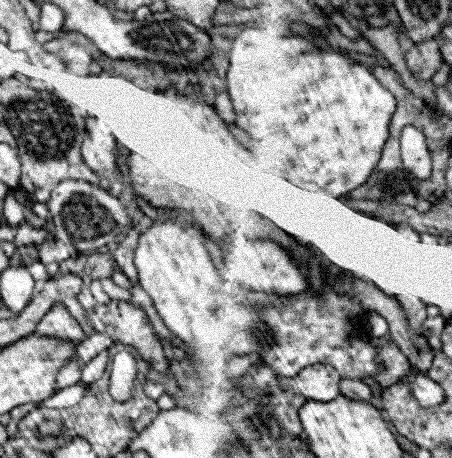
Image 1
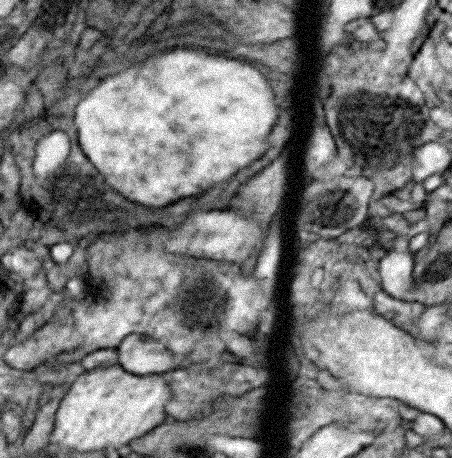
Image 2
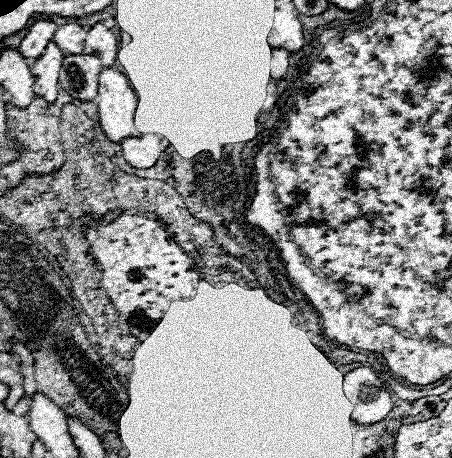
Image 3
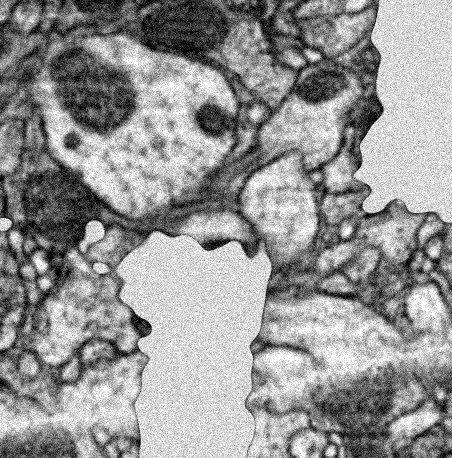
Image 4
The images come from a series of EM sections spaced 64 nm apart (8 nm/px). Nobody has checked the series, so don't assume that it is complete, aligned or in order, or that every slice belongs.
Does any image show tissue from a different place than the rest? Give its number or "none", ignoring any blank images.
3

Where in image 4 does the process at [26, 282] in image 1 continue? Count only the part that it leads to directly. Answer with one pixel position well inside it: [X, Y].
[424, 306]

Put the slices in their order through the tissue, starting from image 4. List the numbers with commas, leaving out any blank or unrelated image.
4, 2, 1

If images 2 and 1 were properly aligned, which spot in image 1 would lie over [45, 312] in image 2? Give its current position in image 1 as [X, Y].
[407, 348]

